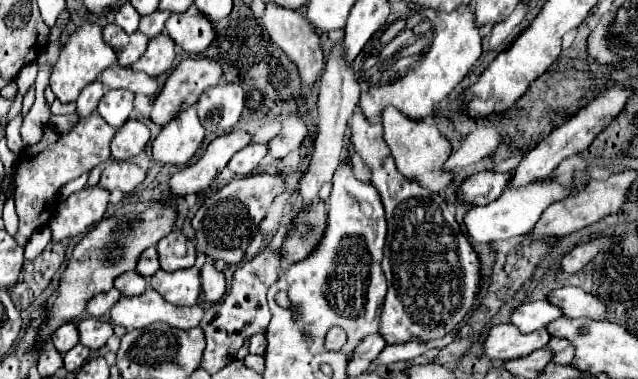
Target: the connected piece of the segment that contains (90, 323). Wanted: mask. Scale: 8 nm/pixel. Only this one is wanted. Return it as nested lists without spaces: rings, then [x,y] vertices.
[[[97,318],[79,320],[77,330],[79,330],[79,342],[85,344],[87,348],[91,348],[91,350],[105,346],[107,338],[113,334],[111,324],[105,322],[105,320],[97,320]]]

